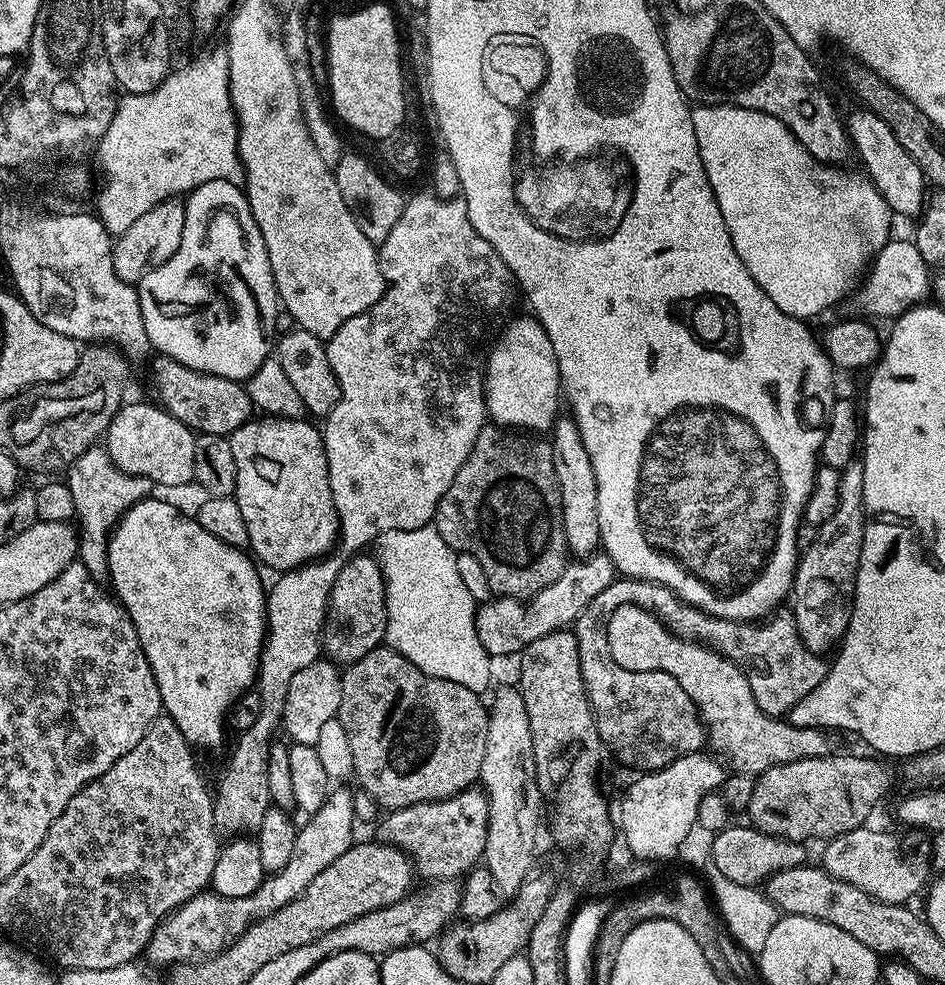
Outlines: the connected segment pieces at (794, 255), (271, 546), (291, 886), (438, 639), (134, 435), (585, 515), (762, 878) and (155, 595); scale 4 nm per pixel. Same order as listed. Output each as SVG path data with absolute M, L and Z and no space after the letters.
M702 104L692 108L692 121L694 122L694 138L698 138L698 154L702 158L702 166L706 170L706 178L712 187L714 198L718 202L718 210L722 210L722 218L726 222L726 230L730 230L730 242L734 242L734 250L738 250L738 258L746 262L746 270L766 290L770 302L782 310L787 316L799 316L809 318L819 312L827 310L831 304L836 304L852 288L852 283L860 276L860 271L865 271L866 265L875 257L876 253L888 243L894 221L894 213L884 199L878 194L878 190L872 187L872 181L863 175L851 176L836 166L818 166L804 147L798 142L798 138L791 132L781 120L762 118L761 113L747 110L730 110L727 104Z
M267 414L259 418L238 426L238 430L234 430L228 437L230 450L234 450L234 462L238 466L234 498L246 522L251 555L265 569L277 568L275 571L283 574L291 568L300 568L303 564L311 564L313 560L329 555L340 535L340 519L330 494L328 463L321 429L317 425L315 428L311 424L313 421L308 418L291 420L285 416Z
M333 787L320 809L311 813L305 819L308 820L305 824L299 825L290 862L286 862L280 872L265 875L254 894L227 899L213 892L203 892L161 920L155 928L155 937L158 939L146 952L149 962L171 966L216 955L245 932L253 920L266 918L282 910L282 906L297 900L302 890L306 890L306 886L310 886L310 882L314 882L314 878L318 878L318 874L322 874L322 870L326 870L334 858L342 858L342 854L346 854L346 850L354 843L352 831L358 828L358 821L354 814L352 792L342 787Z
M434 526L414 530L390 530L383 532L374 544L374 555L384 575L384 597L386 598L387 647L393 648L402 658L414 662L418 670L434 678L446 678L446 682L458 682L470 690L484 694L492 684L493 657L478 642L476 610L478 601L470 598L470 590L462 583L458 574L457 553L438 534Z
M125 403L114 414L106 433L106 447L114 466L126 474L150 478L153 485L165 484L168 488L180 488L183 484L192 484L194 474L194 442L197 433L186 427L178 418L174 418L159 403Z
M557 419L550 432L550 443L552 454L556 457L554 470L558 474L558 486L562 494L560 509L568 550L573 557L587 558L601 547L598 526L598 486L594 478L594 466L590 462L590 454L586 454L586 446L582 442L575 420Z
M747 823L735 824L715 833L710 863L711 867L722 870L722 874L726 874L730 882L754 888L763 885L774 874L791 868L805 867L807 860L804 859L808 856L808 848L803 843L771 836Z
M149 498L138 502L116 523L116 529L108 539L108 580L110 585L112 584L111 591L115 599L119 600L120 605L126 610L130 622L134 622L138 642L146 654L146 662L150 662L154 682L158 682L158 694L163 711L176 723L178 730L182 730L193 749L220 748L224 744L224 715L227 712L229 715L236 701L255 685L256 673L260 670L260 652L264 649L268 630L266 584L260 581L261 569L247 551L222 542L222 538L214 538L214 534L210 534L210 530L202 530L200 523L191 515L183 516L174 505L156 499Z

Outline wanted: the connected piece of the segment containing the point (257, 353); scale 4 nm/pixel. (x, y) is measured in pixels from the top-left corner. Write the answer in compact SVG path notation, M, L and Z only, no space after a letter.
M221 180L206 182L202 186L195 188L194 191L187 193L184 202L184 225L180 228L180 241L177 242L172 257L169 260L162 261L157 268L155 266L149 267L144 276L138 281L142 322L146 322L148 340L159 355L174 358L178 362L182 362L182 366L190 366L199 372L214 374L222 378L230 378L241 382L247 381L249 376L256 373L258 366L262 366L262 362L266 362L273 355L274 341L278 336L276 326L276 317L278 315L276 283L274 282L274 274L270 270L270 258L266 254L266 242L262 238L262 230L258 230L258 222L254 222L254 214L248 205L247 195L239 184L231 184Z

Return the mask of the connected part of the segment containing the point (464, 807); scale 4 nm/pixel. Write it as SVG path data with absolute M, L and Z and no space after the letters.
M473 786L446 800L431 800L405 808L393 808L379 821L379 839L400 848L411 859L415 871L425 876L425 881L459 881L483 861L488 834L488 794Z

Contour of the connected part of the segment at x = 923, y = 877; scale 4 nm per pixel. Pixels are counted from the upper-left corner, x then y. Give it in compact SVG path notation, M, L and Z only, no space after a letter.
M871 826L850 830L827 841L822 867L834 878L866 890L878 902L907 905L911 896L919 897L929 883L928 864L916 852L904 852L900 840Z

